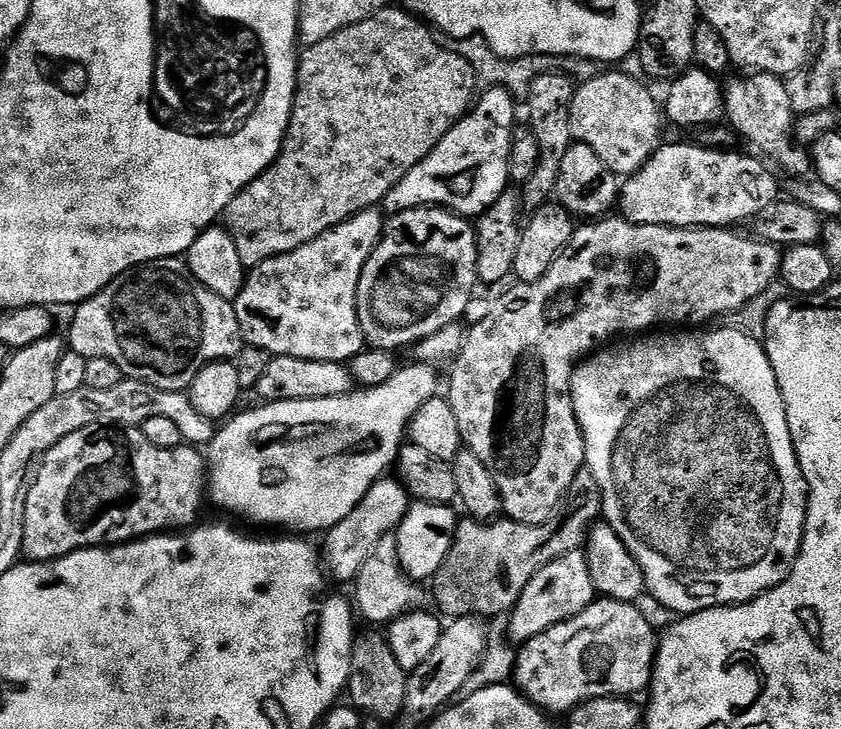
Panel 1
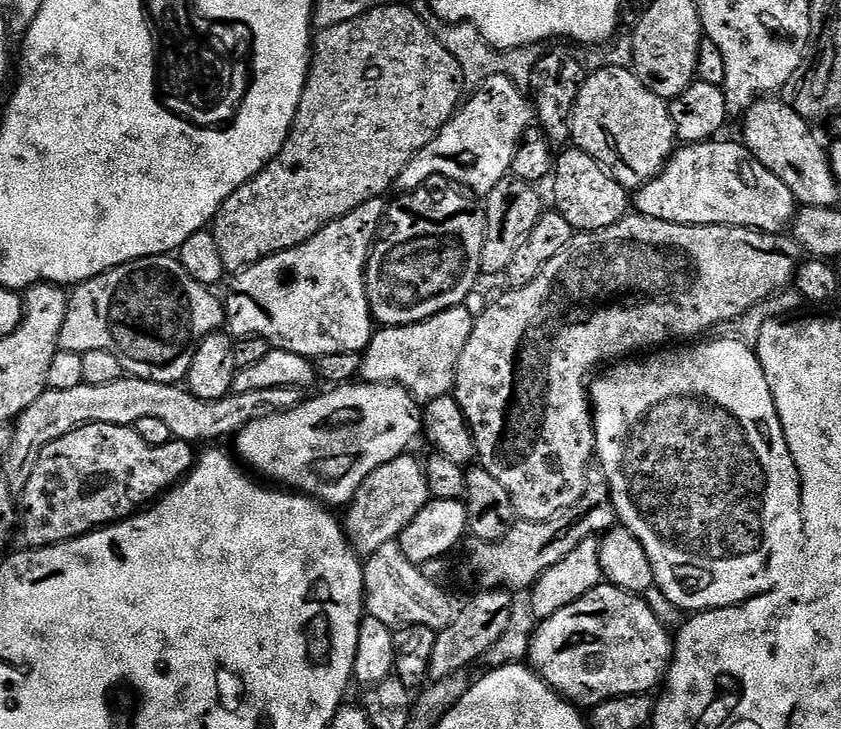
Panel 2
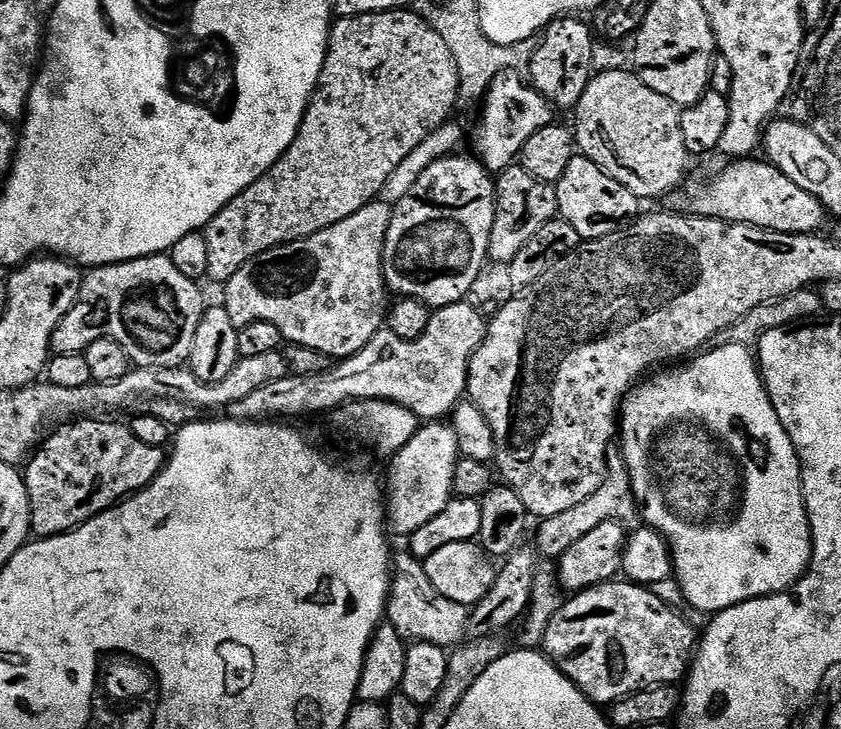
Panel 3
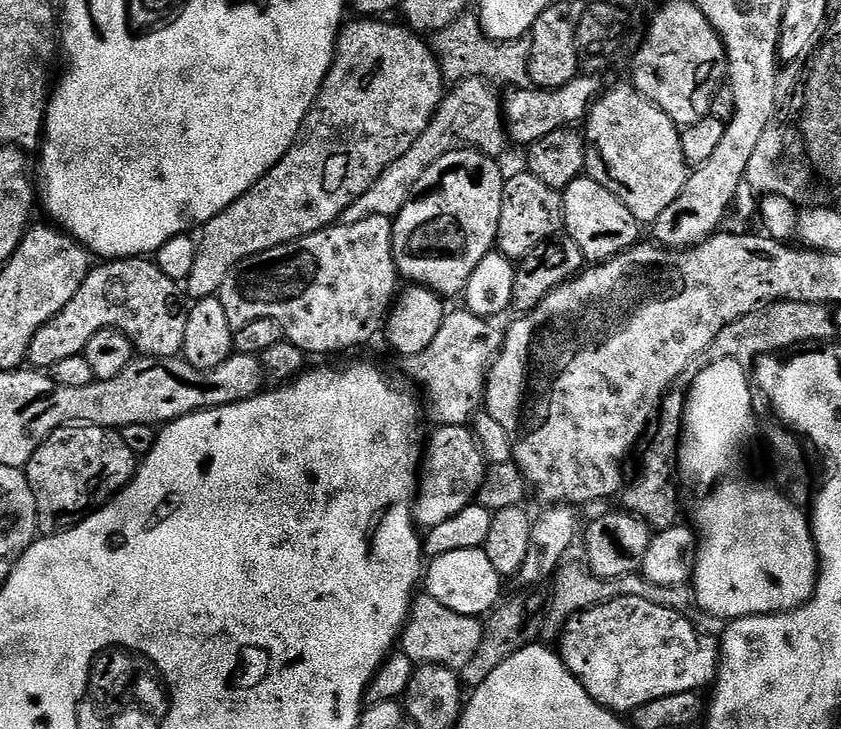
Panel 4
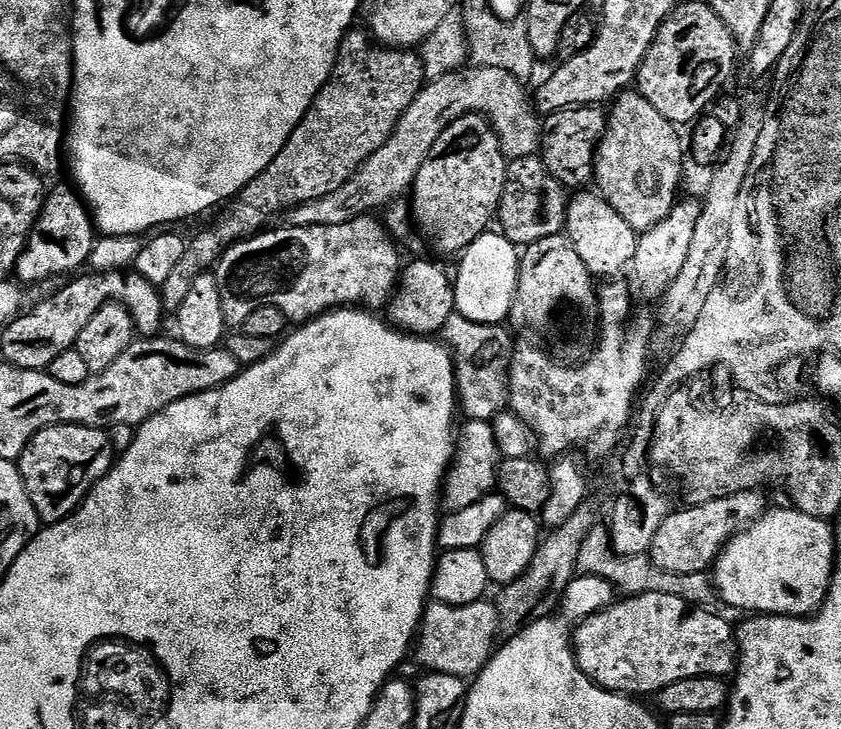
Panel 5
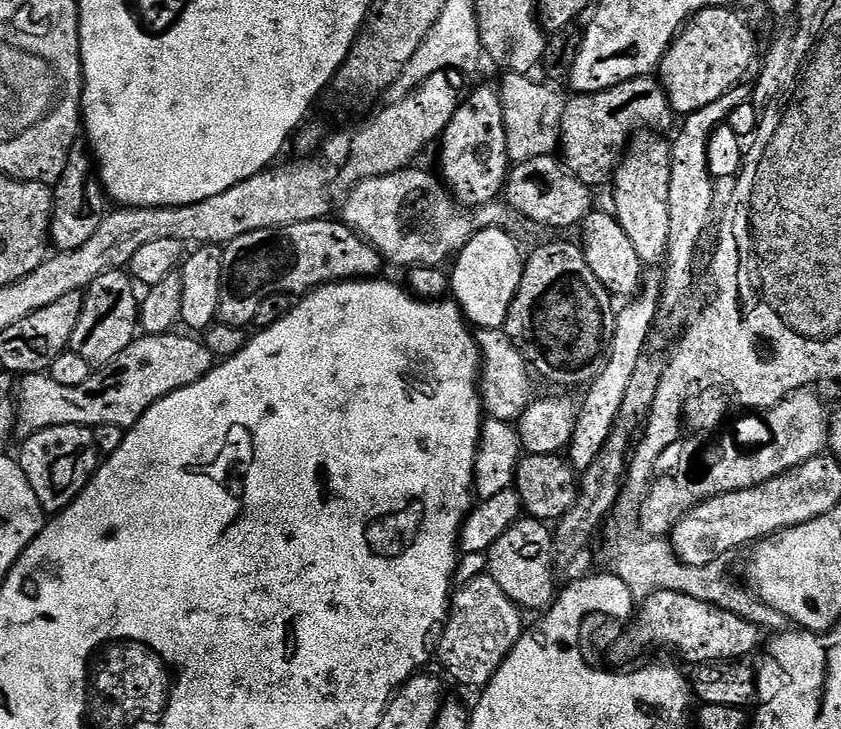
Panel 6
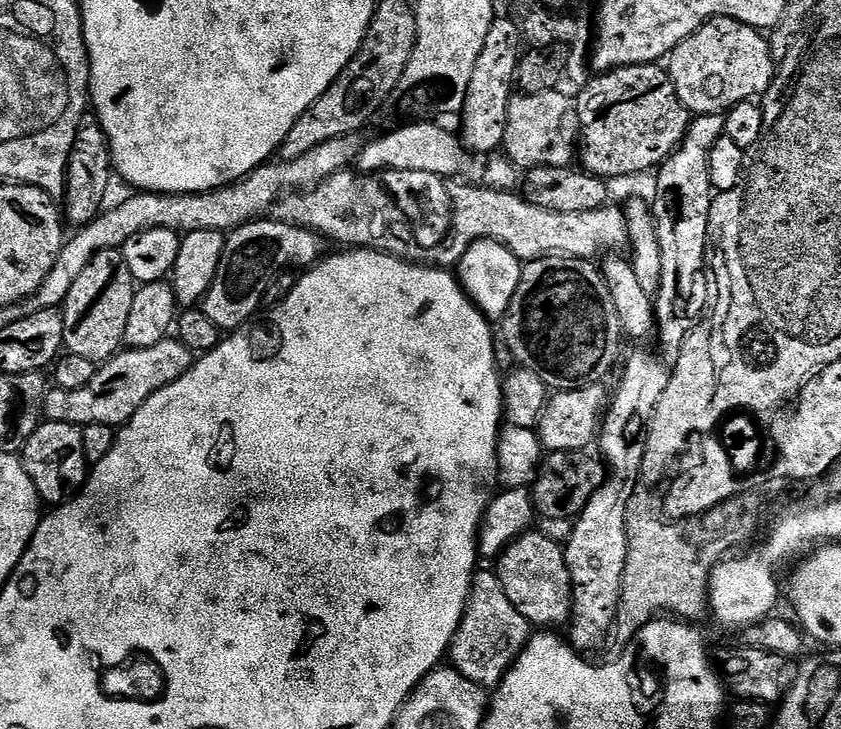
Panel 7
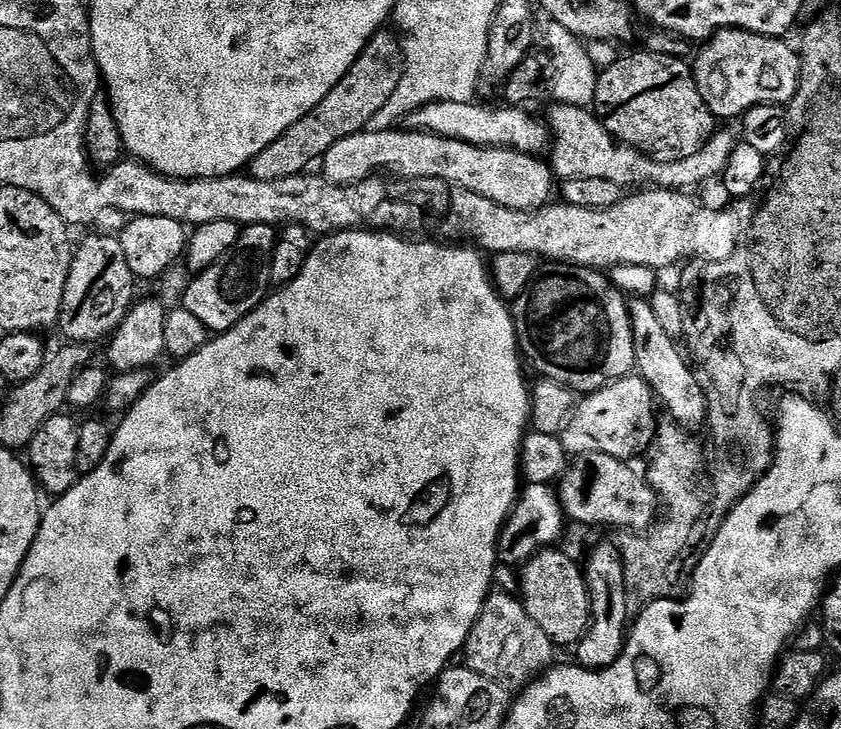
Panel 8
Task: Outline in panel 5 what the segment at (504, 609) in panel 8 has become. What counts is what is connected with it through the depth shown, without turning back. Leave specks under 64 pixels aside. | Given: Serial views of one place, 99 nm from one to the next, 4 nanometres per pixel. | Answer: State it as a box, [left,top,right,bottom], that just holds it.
[414,598,500,678]

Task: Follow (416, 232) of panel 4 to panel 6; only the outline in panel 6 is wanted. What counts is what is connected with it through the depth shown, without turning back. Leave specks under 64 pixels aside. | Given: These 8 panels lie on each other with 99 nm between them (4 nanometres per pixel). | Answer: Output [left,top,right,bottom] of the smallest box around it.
[438,87,510,210]

